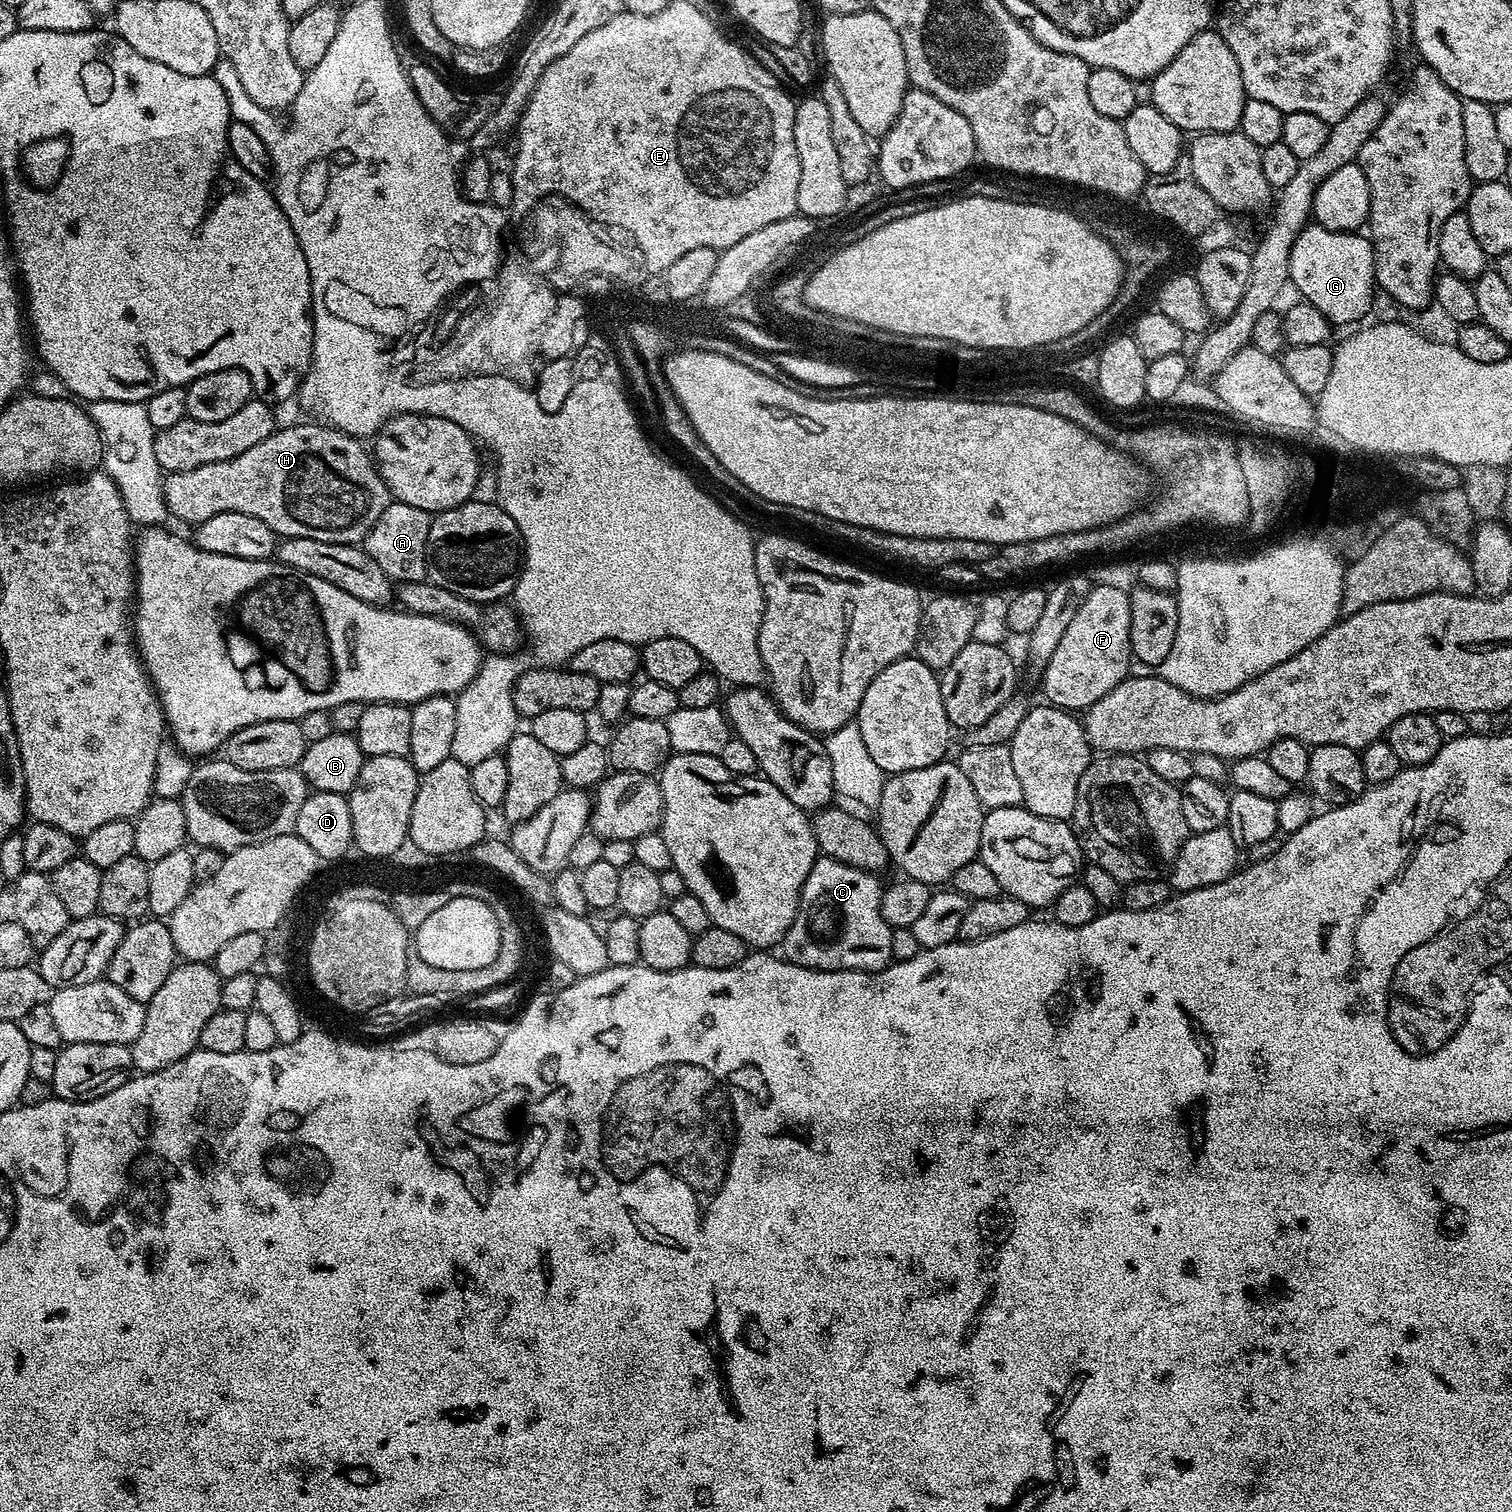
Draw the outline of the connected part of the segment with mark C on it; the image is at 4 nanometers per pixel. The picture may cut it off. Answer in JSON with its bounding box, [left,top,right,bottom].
[782,859,893,972]

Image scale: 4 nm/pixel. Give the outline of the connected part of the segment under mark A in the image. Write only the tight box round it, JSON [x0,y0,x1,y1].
[362,503,432,582]

